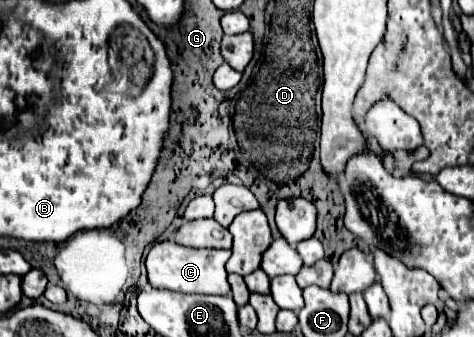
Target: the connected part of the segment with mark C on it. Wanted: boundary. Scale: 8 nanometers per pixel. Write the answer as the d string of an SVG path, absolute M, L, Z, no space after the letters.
M175 241L155 243L147 255L149 283L157 289L169 289L179 293L207 293L207 295L231 295L225 263L231 251L225 249L191 249Z

